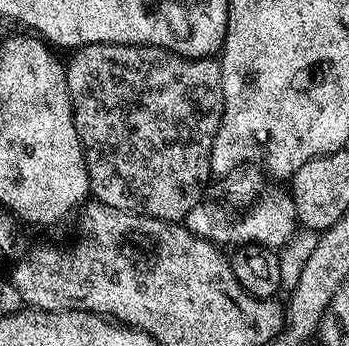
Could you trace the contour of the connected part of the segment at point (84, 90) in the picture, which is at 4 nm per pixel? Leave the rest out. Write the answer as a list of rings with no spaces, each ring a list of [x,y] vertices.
[[[85,44],[84,47],[75,49],[71,56],[72,61],[67,61],[66,64],[66,79],[72,99],[72,121],[76,124],[84,147],[91,195],[107,207],[126,210],[139,216],[153,216],[169,222],[187,221],[190,210],[194,210],[194,206],[198,206],[205,199],[204,191],[208,188],[208,180],[213,179],[212,147],[220,129],[220,119],[224,109],[219,59],[187,60],[185,56],[180,56],[177,52],[169,52],[166,48],[149,48],[135,44]]]

